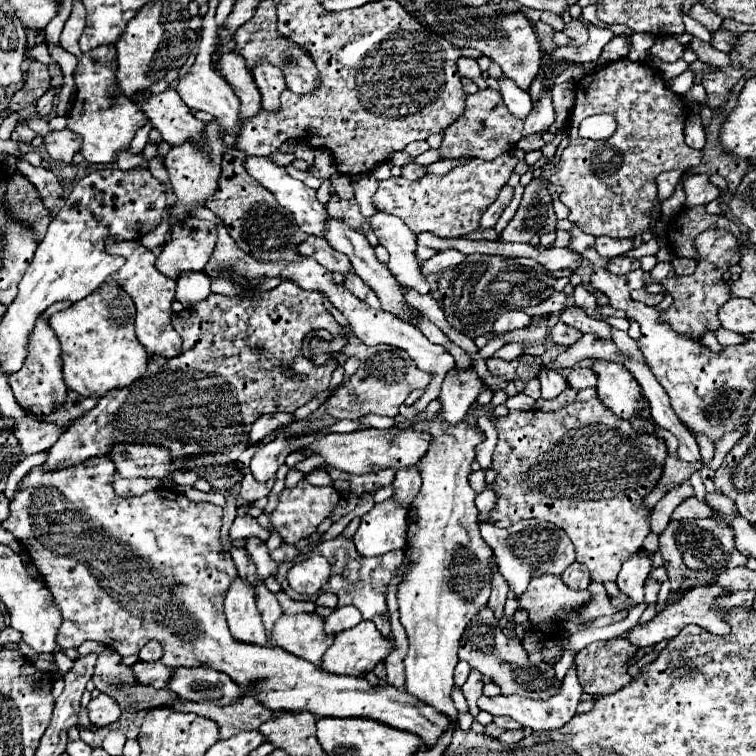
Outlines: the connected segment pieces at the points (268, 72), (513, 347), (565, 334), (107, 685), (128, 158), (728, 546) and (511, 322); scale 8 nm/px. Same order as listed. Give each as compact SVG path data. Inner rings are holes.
M264 59L256 63L252 73L262 93L262 107L268 111L276 111L276 107L280 105L280 93L286 89L284 73L278 67L272 67L272 63L264 63Z
M508 343L504 345L500 351L496 351L492 357L498 357L498 359L504 359L504 361L512 361L516 357L524 355L524 347L520 343Z
M559 321L558 325L554 325L552 331L550 331L550 343L552 343L552 345L570 347L570 345L574 345L580 337L582 337L580 331L576 331L576 329L564 325L562 321Z
M112 649L110 659L106 655L106 661L96 663L92 681L100 693L112 695L112 699L120 703L120 709L124 713L150 711L156 705L178 701L178 695L174 695L170 689L158 691L152 687L144 687L142 683L136 683L136 677L132 675L130 667L122 663L122 655Z
M126 150L118 153L118 159L116 164L118 168L121 170L128 170L136 167L137 165L140 165L142 161L143 161L142 154L134 155L130 153L129 150Z
M686 519L686 521L670 521L670 525L660 535L660 553L664 557L664 565L668 569L670 583L680 583L684 579L714 583L714 579L730 569L746 565L746 557L738 553L734 545L734 531L718 523L716 519Z
M504 311L494 321L494 329L496 329L496 333L508 333L508 331L514 331L514 329L528 327L530 321L532 321L532 317L522 313L522 311Z

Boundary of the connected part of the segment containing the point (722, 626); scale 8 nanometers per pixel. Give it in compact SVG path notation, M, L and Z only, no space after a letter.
M720 585L694 587L694 589L690 589L690 591L684 595L684 599L678 601L676 605L666 605L666 609L664 609L660 615L656 615L650 623L632 627L632 629L628 631L628 637L626 637L626 639L628 639L630 643L634 643L636 647L648 647L648 645L656 645L656 643L660 643L660 641L664 641L664 639L676 637L686 625L700 625L700 627L704 627L704 629L710 631L710 633L728 635L730 627L728 627L728 623L726 623L724 617L728 615L730 609L712 609L714 601L716 601L718 597L728 595L728 593L730 593L730 591L724 591Z

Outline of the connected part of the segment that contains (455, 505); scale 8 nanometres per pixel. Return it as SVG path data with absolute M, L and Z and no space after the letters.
M440 413L426 421L414 421L412 429L428 431L432 443L418 463L422 487L408 511L408 559L412 565L398 589L400 623L408 635L408 655L404 657L406 691L456 719L450 693L454 687L454 667L460 661L460 637L470 619L488 603L492 591L488 567L492 553L480 537L478 509L474 505L476 491L468 483L476 445L486 435L464 421L452 427L440 419Z

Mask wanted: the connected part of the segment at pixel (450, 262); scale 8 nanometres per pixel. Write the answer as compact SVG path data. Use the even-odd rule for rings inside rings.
M448 249L448 251L442 251L440 255L428 259L428 261L422 265L422 273L424 273L424 277L426 277L428 273L436 273L436 271L440 271L440 269L448 269L448 267L460 265L464 259L466 259L466 255L462 255L460 251Z

